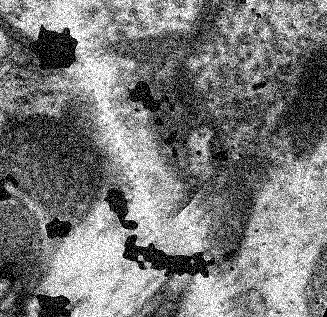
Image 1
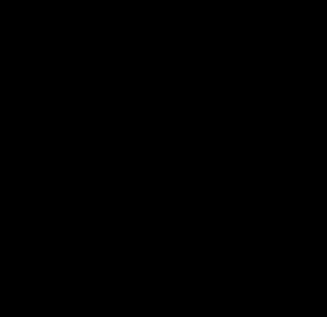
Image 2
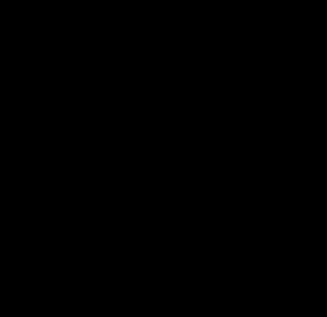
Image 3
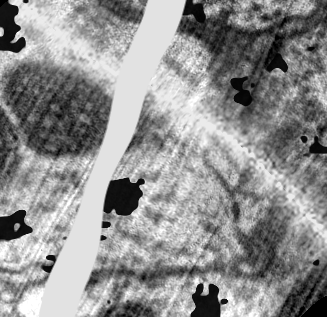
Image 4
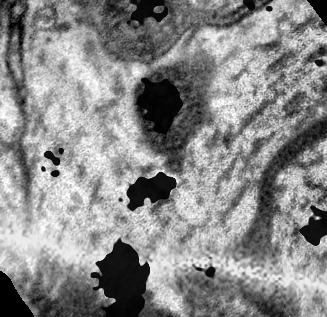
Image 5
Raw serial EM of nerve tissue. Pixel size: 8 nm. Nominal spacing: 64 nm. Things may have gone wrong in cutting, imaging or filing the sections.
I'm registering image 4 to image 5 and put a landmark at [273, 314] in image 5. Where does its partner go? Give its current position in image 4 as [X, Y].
[288, 36]

